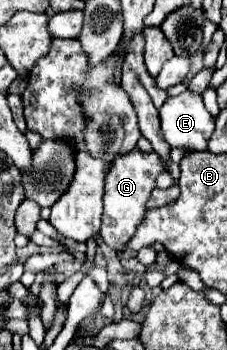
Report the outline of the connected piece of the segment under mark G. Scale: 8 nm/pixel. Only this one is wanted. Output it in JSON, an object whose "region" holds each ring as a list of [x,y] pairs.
{"region":[[[134,147],[124,155],[116,155],[116,163],[112,163],[112,167],[108,169],[104,185],[104,213],[102,213],[100,237],[116,253],[124,251],[128,239],[132,239],[138,225],[142,223],[150,191],[156,187],[154,181],[162,171],[164,171],[164,161],[160,159],[160,155],[154,151],[144,153],[138,147]]]}

